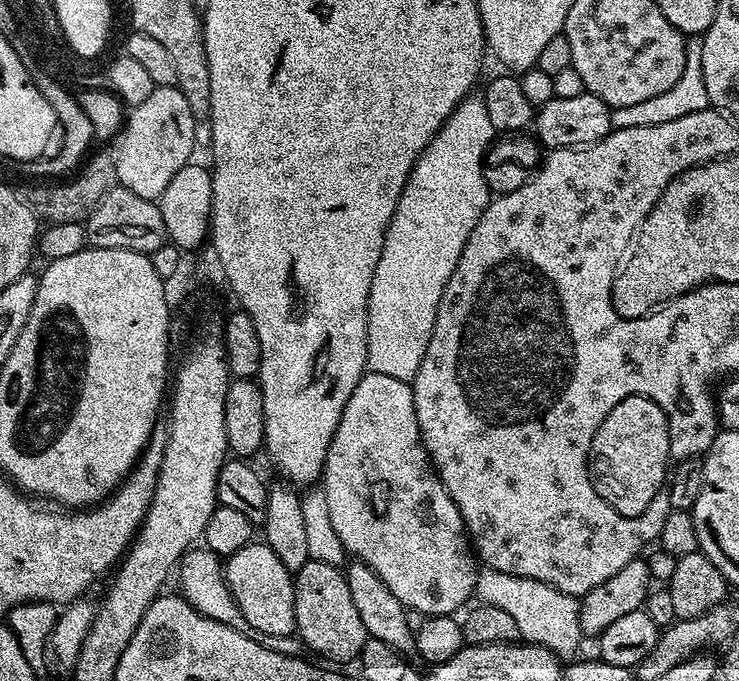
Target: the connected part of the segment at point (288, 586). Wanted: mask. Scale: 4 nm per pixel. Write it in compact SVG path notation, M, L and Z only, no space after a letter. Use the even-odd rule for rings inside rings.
M247 544L242 550L227 557L223 569L224 579L228 582L228 589L232 591L234 602L238 602L238 610L242 610L242 618L246 618L246 622L250 622L250 626L258 630L261 637L288 636L296 632L292 589L294 576L268 544Z

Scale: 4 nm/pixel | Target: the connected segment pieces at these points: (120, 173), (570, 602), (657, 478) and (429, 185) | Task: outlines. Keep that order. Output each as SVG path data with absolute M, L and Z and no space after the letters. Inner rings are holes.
M173 86L171 88L156 87L136 108L127 113L123 129L118 137L118 147L116 148L116 178L119 187L126 190L134 190L138 198L159 201L162 190L170 183L170 178L182 170L193 159L192 151L196 148L196 120L197 113L190 110L190 102L181 94L180 89Z
M485 567L477 575L474 596L479 603L506 610L506 614L510 614L510 618L514 618L514 623L518 625L521 641L542 646L561 661L571 661L577 655L575 652L580 648L580 640L585 639L580 625L580 600L560 592L546 582L514 574L502 574L498 570Z
M627 396L610 410L591 440L589 475L595 492L616 513L640 516L667 481L669 446L669 422L663 405L653 397Z
M469 94L450 114L450 118L444 120L444 125L438 130L436 137L430 141L420 152L420 157L414 162L414 166L408 175L406 186L398 198L398 206L390 218L390 226L384 231L384 245L378 258L378 266L374 270L374 278L370 282L370 298L368 299L368 367L367 371L386 374L390 378L407 380L416 379L416 371L426 354L426 346L430 342L430 334L434 330L434 318L438 310L438 302L442 298L442 290L450 278L452 268L458 266L458 258L466 246L466 238L476 220L482 218L484 213L485 197L489 195L488 183L484 177L484 153L488 151L494 140L494 129L490 122L490 114L486 114L486 106L479 95Z

